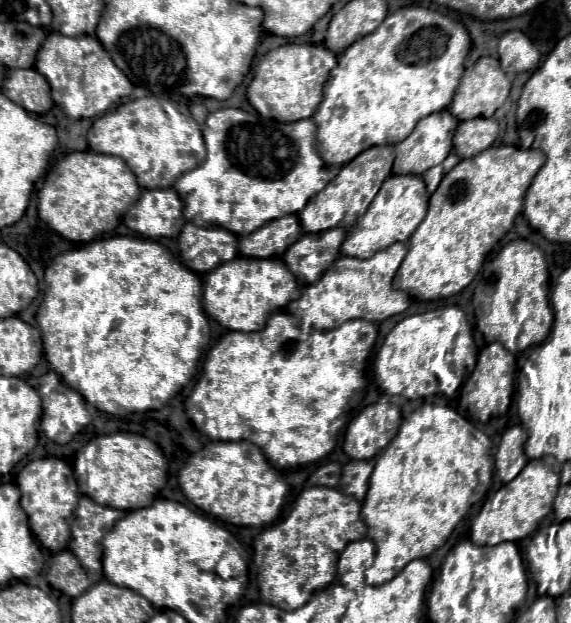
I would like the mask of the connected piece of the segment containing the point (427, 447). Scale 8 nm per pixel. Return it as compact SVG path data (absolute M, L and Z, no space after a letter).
M425 403L401 423L399 433L375 463L375 469L369 477L369 491L361 509L363 521L367 525L367 537L377 547L375 561L365 571L365 581L369 585L383 585L391 581L409 561L429 557L449 539L455 525L469 511L471 501L475 497L485 497L487 489L483 485L489 487L493 475L492 448L491 439L451 407Z

